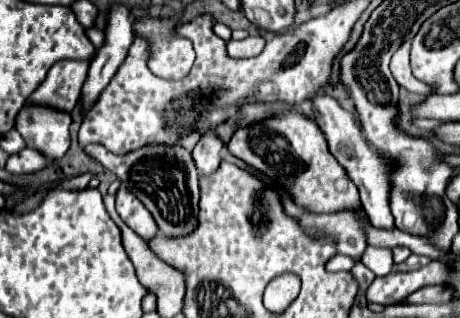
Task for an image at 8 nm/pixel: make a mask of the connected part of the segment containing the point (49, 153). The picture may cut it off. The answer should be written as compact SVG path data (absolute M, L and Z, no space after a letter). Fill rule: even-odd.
M25 105L19 111L15 129L25 139L27 147L37 149L47 159L61 159L69 149L71 115L51 107Z

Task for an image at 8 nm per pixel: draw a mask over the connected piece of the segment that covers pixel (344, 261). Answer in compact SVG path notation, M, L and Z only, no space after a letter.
M337 254L331 257L331 261L327 261L327 269L331 272L349 271L353 265L353 261L348 256Z

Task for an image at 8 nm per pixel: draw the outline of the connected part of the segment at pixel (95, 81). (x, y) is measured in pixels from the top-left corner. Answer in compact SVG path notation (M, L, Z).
M113 5L109 13L109 25L105 29L107 41L97 49L95 59L89 65L89 77L83 85L83 107L95 103L99 93L107 87L117 67L123 63L129 45L133 43L133 23L125 5Z

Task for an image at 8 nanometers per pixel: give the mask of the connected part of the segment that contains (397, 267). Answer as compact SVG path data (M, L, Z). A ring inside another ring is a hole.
M411 254L405 262L401 264L394 264L393 271L396 272L414 271L428 265L432 261L433 260L426 256Z

